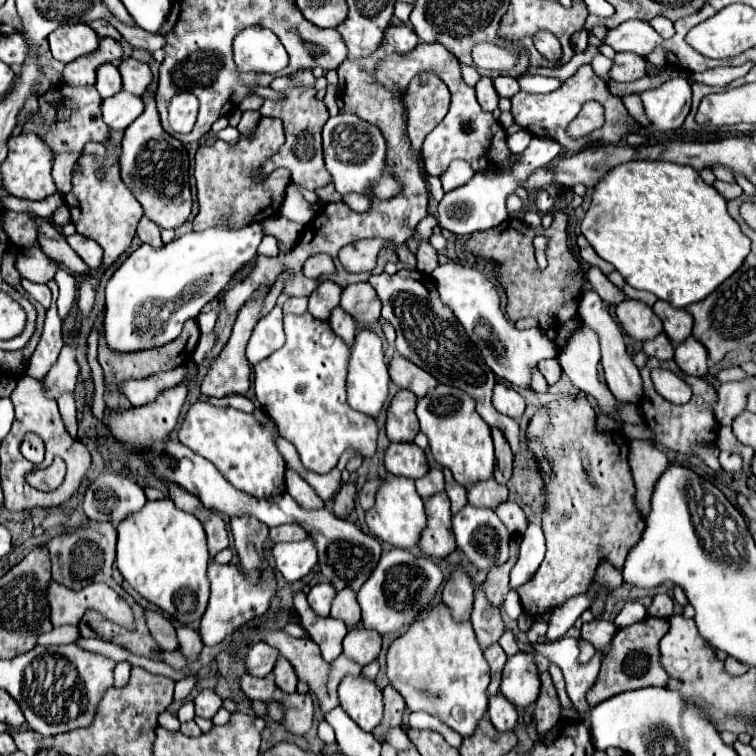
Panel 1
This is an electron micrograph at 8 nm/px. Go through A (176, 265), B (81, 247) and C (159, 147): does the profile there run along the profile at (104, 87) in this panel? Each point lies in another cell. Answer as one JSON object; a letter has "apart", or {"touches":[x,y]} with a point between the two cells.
{"A":"apart","B":"apart","C":"apart"}

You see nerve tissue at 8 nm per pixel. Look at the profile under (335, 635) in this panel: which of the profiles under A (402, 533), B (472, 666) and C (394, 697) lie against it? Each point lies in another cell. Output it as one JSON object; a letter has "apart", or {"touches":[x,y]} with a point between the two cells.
{"A":"apart","B":"apart","C":"apart"}

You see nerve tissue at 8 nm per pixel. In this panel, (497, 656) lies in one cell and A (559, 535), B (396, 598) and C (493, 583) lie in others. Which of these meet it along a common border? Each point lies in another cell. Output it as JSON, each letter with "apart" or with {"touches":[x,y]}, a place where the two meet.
{"A":"apart","B":"apart","C":"apart"}

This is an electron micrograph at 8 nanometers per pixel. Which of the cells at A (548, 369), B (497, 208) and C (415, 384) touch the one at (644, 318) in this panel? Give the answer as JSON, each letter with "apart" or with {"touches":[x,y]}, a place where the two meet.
{"A":"apart","B":"apart","C":"apart"}

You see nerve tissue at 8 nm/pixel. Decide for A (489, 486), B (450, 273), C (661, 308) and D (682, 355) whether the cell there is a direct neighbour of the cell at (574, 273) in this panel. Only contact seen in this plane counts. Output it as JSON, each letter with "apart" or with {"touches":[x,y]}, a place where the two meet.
{"A":"apart","B":{"touches":[548,337]},"C":"apart","D":"apart"}

